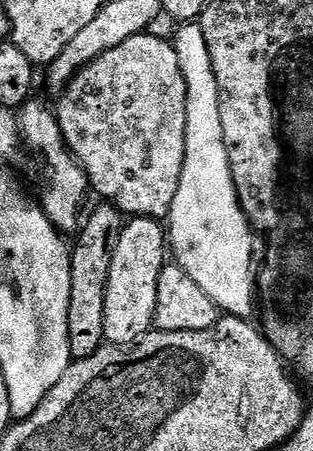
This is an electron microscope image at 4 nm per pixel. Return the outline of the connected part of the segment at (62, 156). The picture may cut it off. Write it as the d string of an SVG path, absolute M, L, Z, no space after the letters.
M38 96L31 97L29 102L24 103L17 111L17 116L22 141L31 151L34 149L46 165L46 179L42 182L42 198L40 197L42 211L63 235L73 235L83 221L82 205L85 204L86 194L90 190L90 181L86 178L84 168L74 158L74 153L64 140L57 113L51 107L49 110Z

